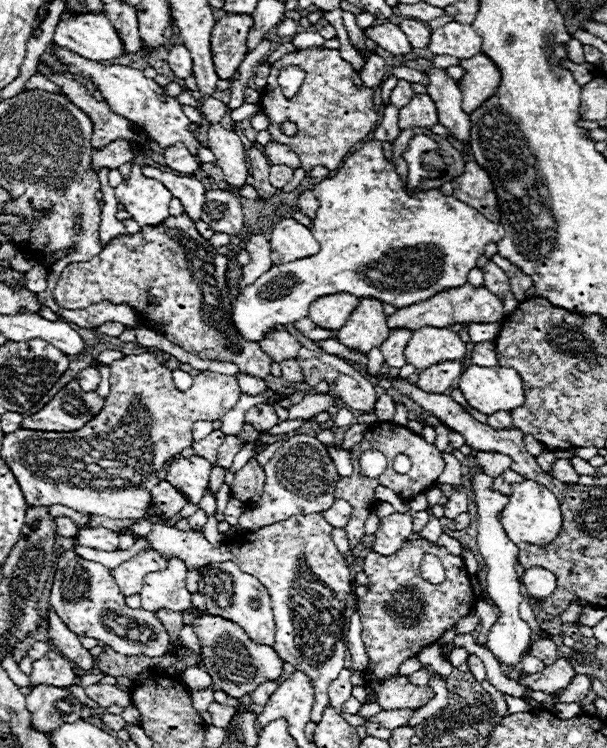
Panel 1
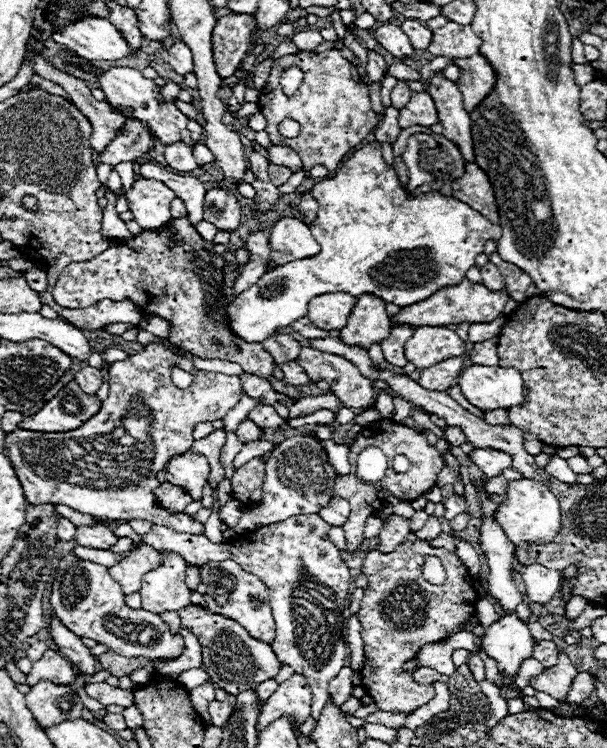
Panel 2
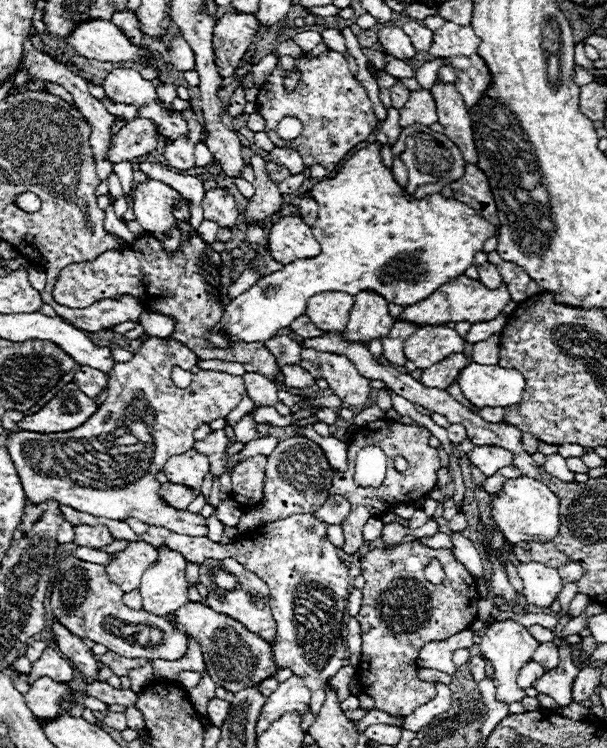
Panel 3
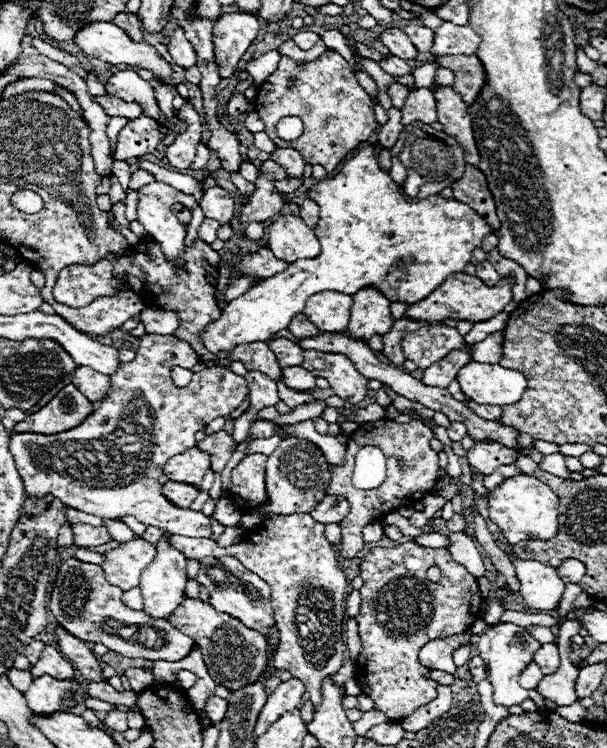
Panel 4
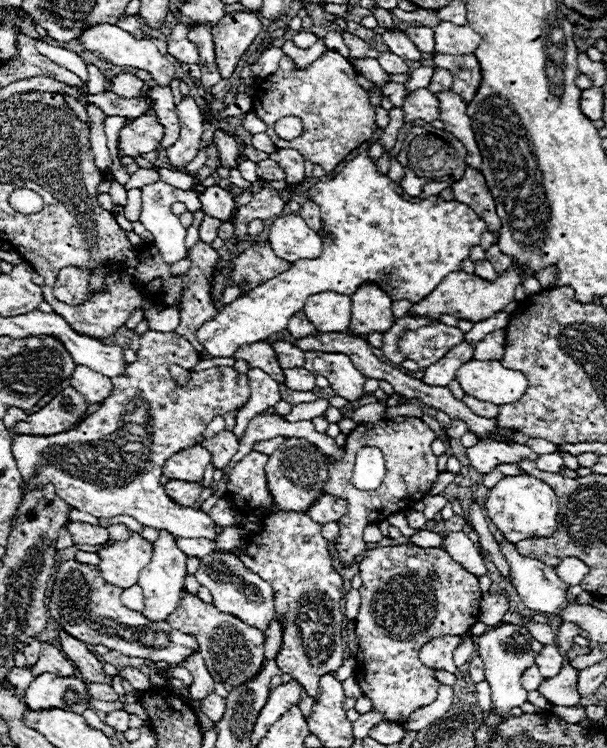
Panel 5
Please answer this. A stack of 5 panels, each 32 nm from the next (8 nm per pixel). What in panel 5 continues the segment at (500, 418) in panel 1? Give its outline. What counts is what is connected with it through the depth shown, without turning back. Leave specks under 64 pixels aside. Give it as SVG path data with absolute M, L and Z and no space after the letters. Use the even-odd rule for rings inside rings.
M464 394L462 402L466 402L478 416L486 416L486 418L496 418L498 416L498 406L492 402L482 402L470 394Z

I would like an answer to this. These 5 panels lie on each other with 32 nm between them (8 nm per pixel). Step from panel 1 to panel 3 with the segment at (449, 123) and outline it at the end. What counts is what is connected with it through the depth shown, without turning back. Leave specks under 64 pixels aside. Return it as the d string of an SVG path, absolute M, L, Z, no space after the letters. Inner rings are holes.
M436 82L430 88L430 92L436 100L438 122L444 126L444 134L452 138L454 144L460 146L466 162L476 164L478 152L472 136L472 120L460 92L454 88L454 84L442 84L442 82Z

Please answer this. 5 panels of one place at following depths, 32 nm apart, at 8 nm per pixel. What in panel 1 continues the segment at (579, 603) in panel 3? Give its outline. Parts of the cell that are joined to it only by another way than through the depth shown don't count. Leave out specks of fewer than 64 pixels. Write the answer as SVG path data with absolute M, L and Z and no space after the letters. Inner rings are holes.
M570 602L568 610L560 616L560 620L562 620L562 622L568 622L568 624L574 624L574 620L578 620L578 616L580 616L582 610L584 610L582 604L578 604L578 602Z

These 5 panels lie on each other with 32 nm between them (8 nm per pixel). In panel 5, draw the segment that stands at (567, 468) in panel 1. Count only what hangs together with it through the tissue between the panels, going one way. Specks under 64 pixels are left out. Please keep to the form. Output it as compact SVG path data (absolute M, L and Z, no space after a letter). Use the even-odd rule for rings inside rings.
M556 452L554 454L542 454L542 456L538 456L536 466L542 468L542 470L548 470L548 472L560 472L560 474L564 474L562 472L562 458Z

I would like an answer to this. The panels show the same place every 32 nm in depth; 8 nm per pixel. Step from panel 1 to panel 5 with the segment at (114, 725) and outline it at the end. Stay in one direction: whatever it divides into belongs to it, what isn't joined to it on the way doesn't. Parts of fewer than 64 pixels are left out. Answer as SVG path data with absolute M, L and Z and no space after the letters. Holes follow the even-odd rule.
M114 710L114 712L110 712L106 718L104 718L104 722L110 726L110 728L114 728L116 732L126 732L130 726L128 726L128 718L130 718L130 714L126 712L126 710Z

